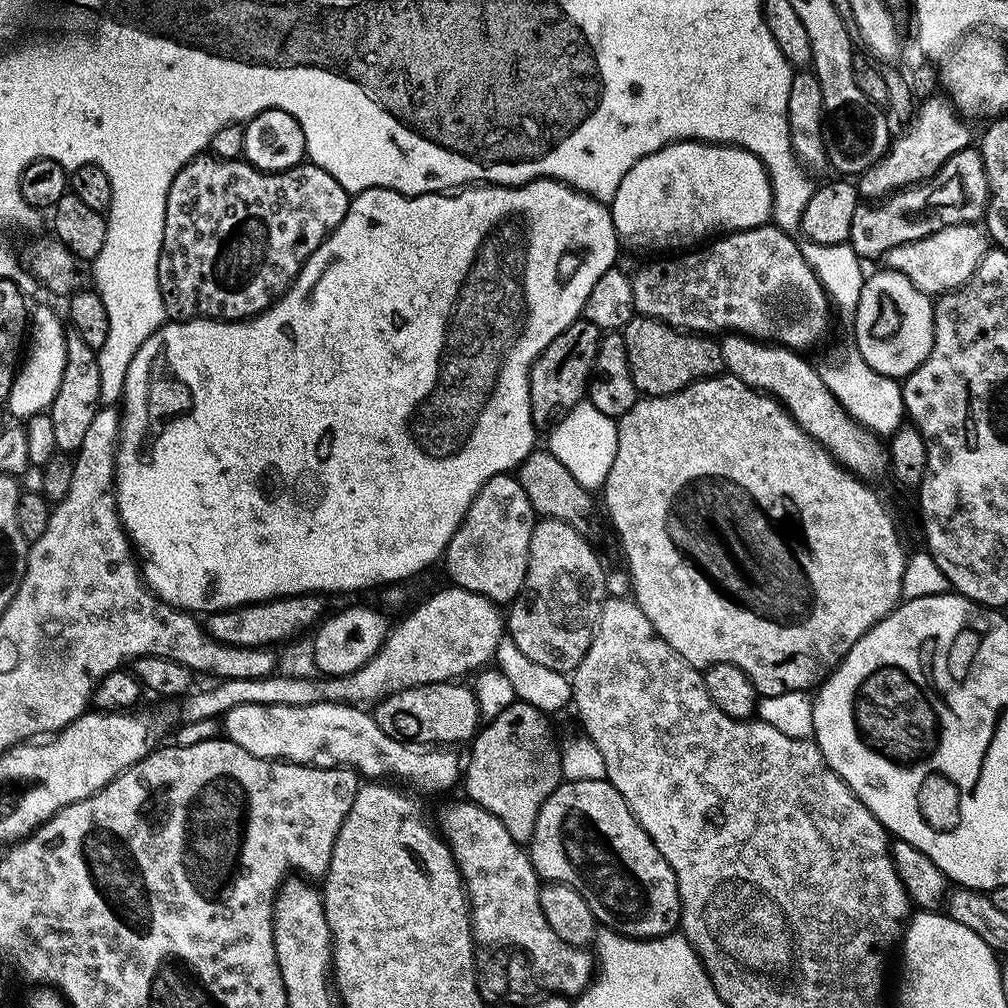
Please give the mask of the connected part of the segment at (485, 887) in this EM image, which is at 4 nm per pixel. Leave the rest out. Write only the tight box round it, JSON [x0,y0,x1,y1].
[439,798,594,1005]

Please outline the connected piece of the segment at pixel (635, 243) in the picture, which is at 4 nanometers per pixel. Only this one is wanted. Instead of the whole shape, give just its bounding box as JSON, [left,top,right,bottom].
[610,140,772,250]

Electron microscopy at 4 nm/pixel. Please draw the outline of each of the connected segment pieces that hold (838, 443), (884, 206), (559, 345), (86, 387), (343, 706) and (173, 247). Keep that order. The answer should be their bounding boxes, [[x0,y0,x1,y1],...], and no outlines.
[[719,334,889,478],[847,147,988,262],[530,318,601,430],[47,331,102,454],[222,703,462,792],[158,154,349,320]]

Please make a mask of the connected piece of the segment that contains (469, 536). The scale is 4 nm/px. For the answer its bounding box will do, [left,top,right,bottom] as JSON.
[442,474,538,606]

